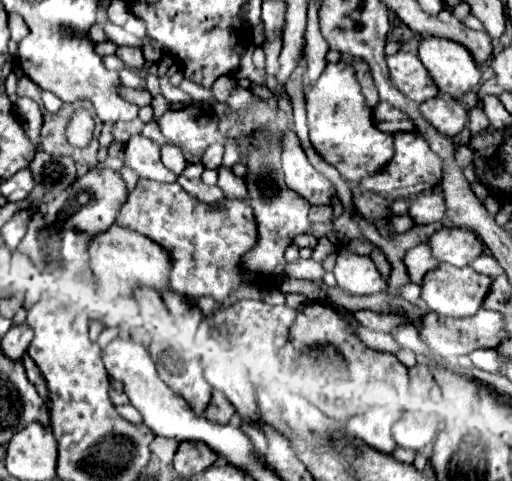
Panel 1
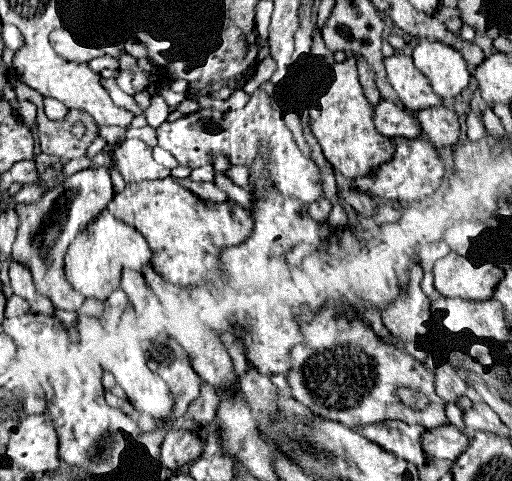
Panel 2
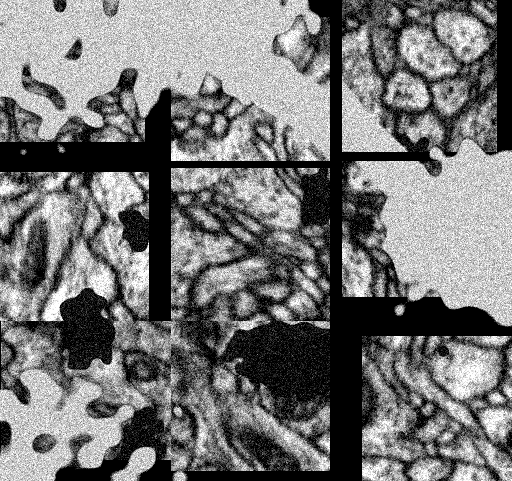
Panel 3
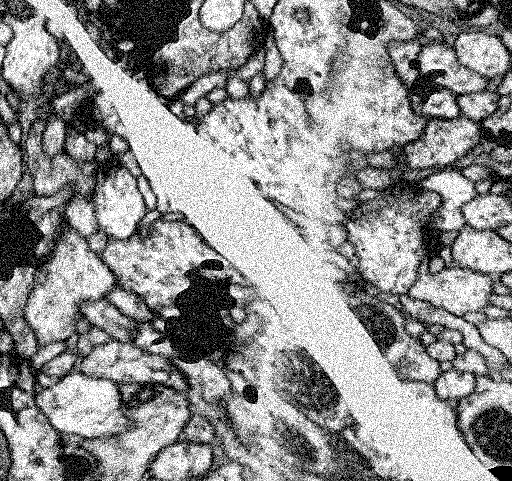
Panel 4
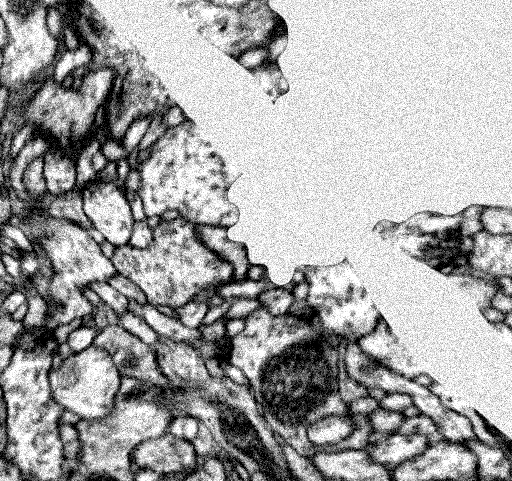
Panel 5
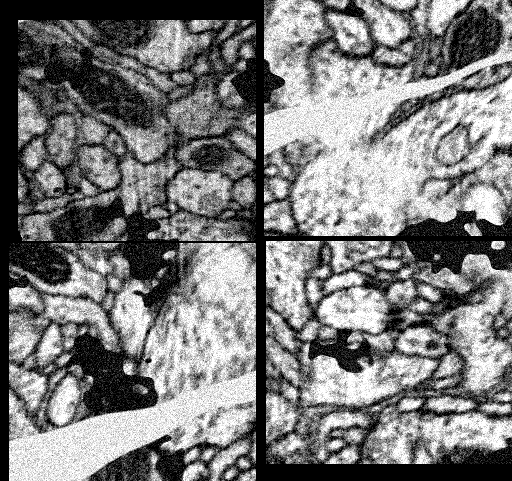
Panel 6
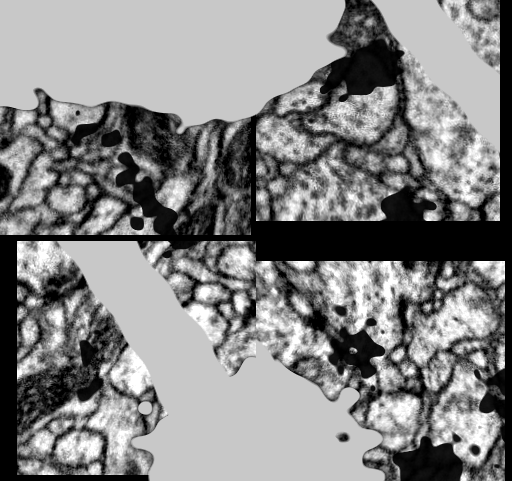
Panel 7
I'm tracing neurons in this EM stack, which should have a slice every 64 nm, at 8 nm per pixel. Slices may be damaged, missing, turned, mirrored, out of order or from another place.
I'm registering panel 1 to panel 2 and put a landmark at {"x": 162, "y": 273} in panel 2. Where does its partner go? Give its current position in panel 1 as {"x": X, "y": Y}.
{"x": 168, "y": 280}

